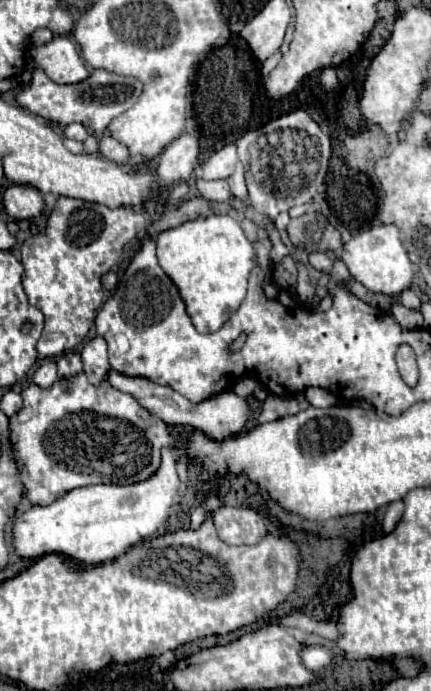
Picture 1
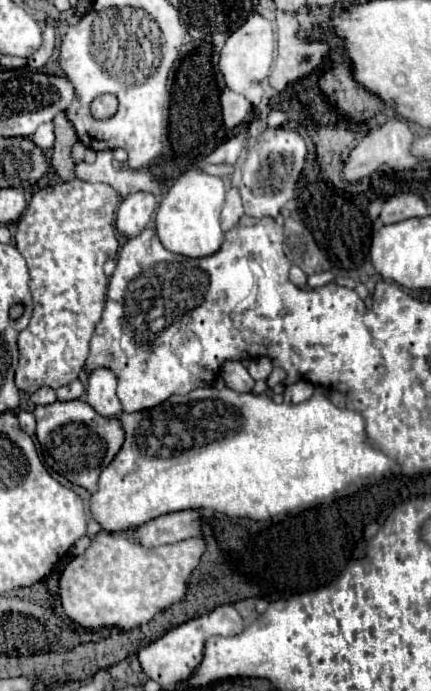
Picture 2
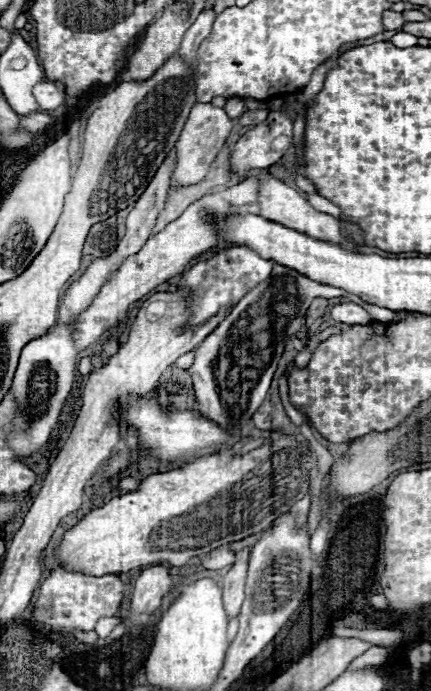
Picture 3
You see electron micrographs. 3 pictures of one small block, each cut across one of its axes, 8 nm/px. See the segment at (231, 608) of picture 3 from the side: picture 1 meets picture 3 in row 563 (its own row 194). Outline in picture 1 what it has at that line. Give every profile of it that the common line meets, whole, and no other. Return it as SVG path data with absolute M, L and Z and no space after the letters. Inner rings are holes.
M238 166L236 172L228 178L228 184L230 184L232 194L234 194L238 200L246 200L246 198L248 198L248 190L246 190L246 182L244 182L244 168L242 168L242 166Z

